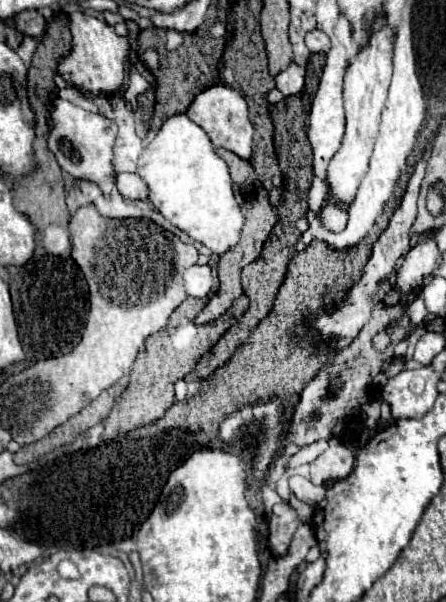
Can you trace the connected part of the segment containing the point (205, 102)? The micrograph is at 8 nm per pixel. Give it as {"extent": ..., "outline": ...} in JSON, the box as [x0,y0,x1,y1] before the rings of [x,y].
{"extent":[186,84,254,160],"outline":[[[218,84],[218,86],[210,86],[210,88],[202,90],[194,98],[194,102],[190,104],[190,108],[186,110],[186,116],[192,122],[196,122],[208,134],[212,146],[226,148],[226,150],[234,152],[236,156],[240,156],[244,160],[248,160],[252,156],[252,134],[254,134],[254,126],[252,126],[252,122],[248,118],[246,100],[234,88]]]}

